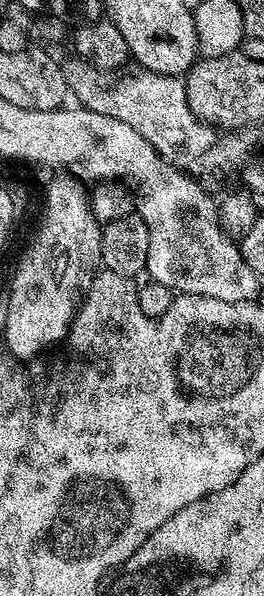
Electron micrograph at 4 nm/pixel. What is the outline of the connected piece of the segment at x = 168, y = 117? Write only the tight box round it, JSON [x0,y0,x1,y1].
[98,68,214,168]

